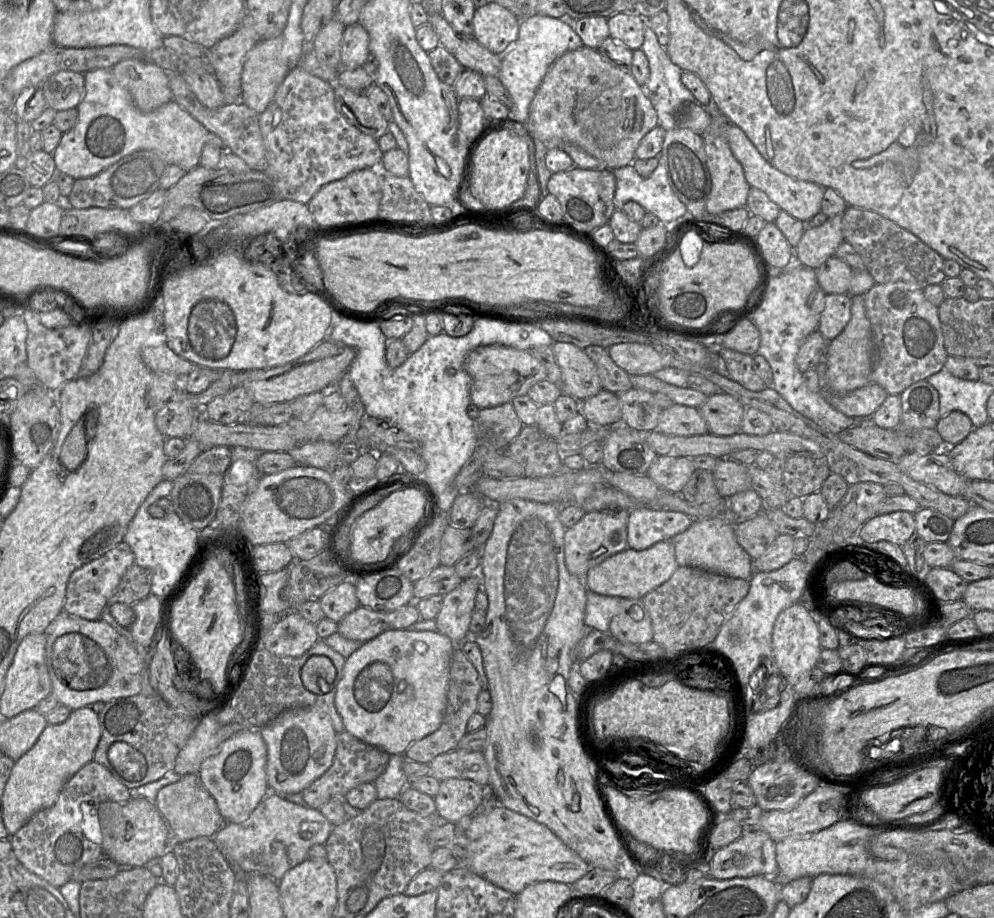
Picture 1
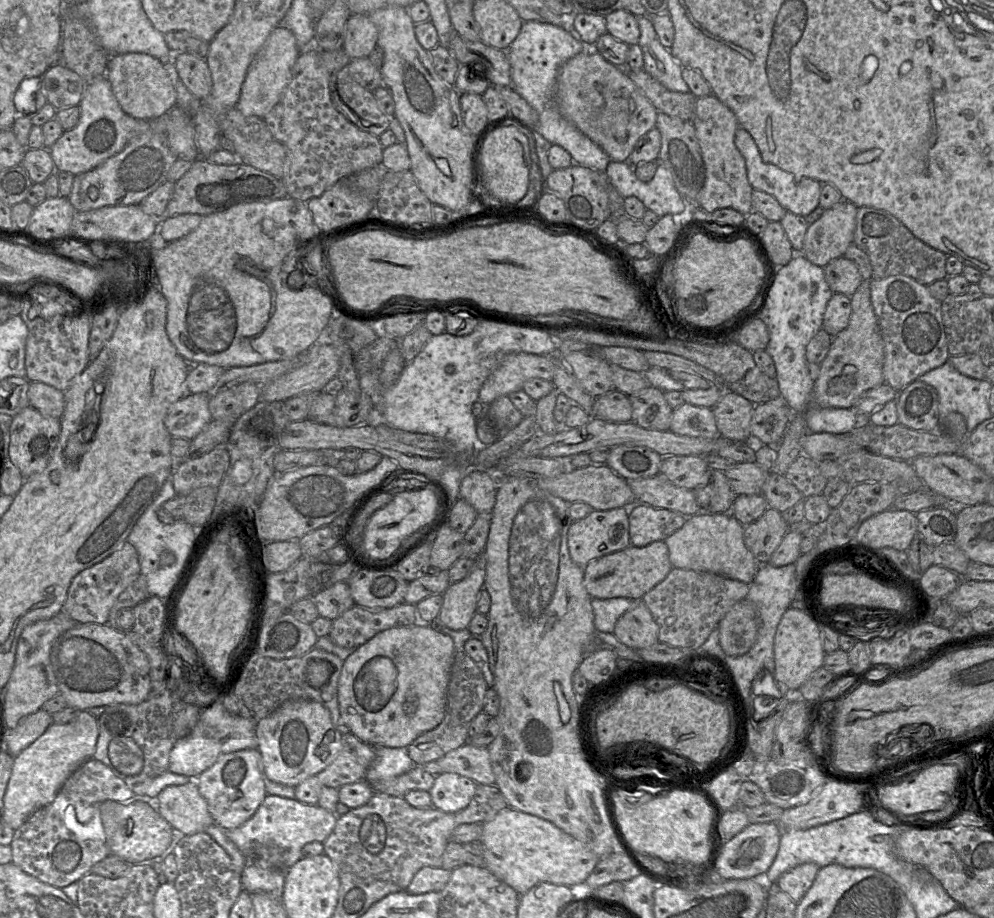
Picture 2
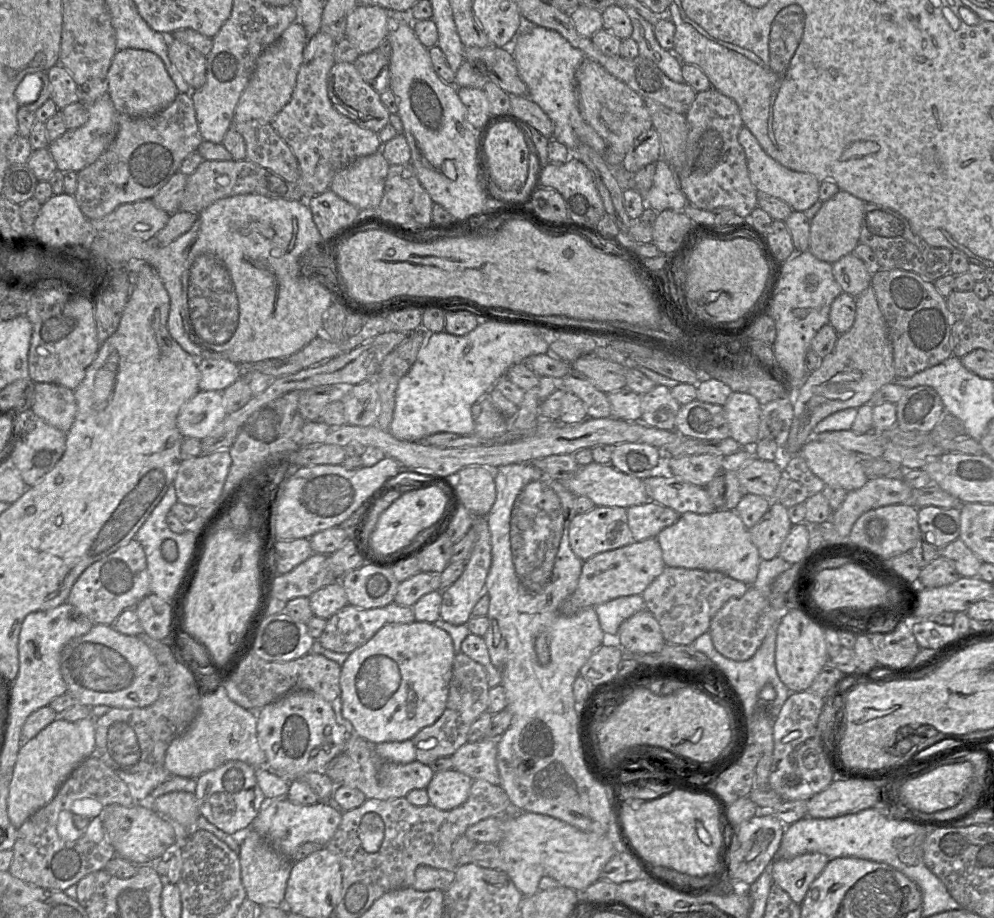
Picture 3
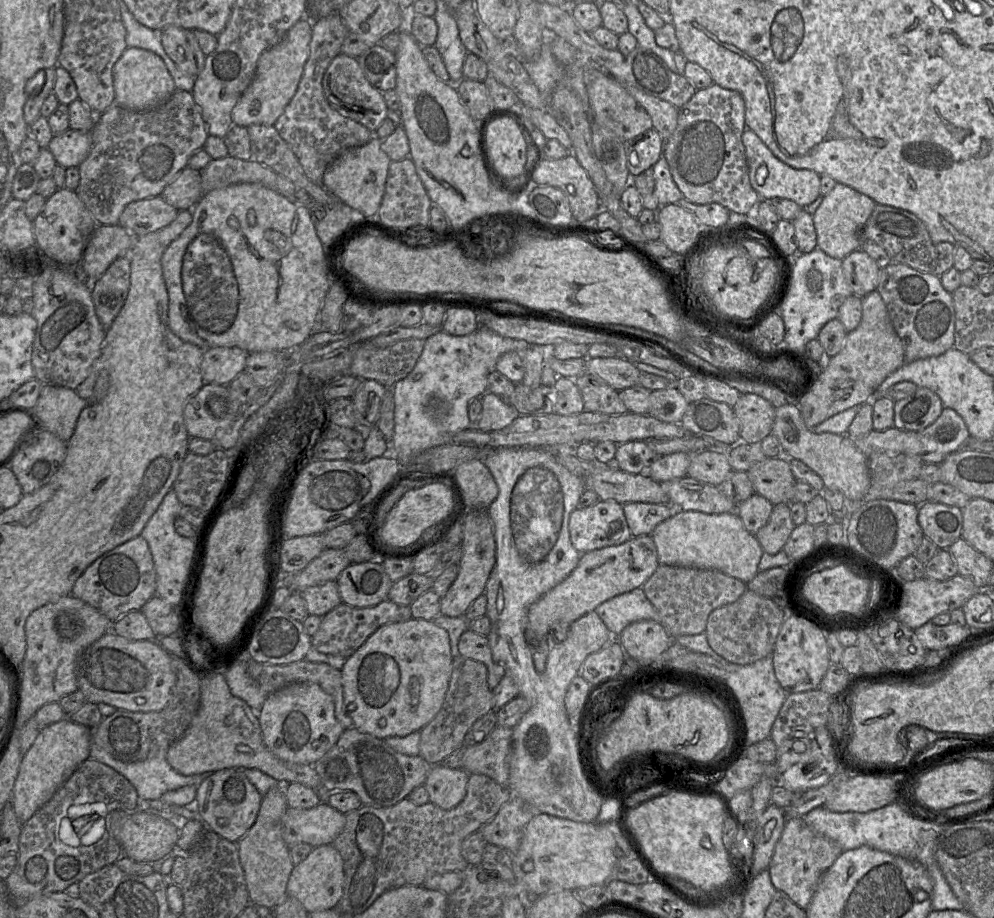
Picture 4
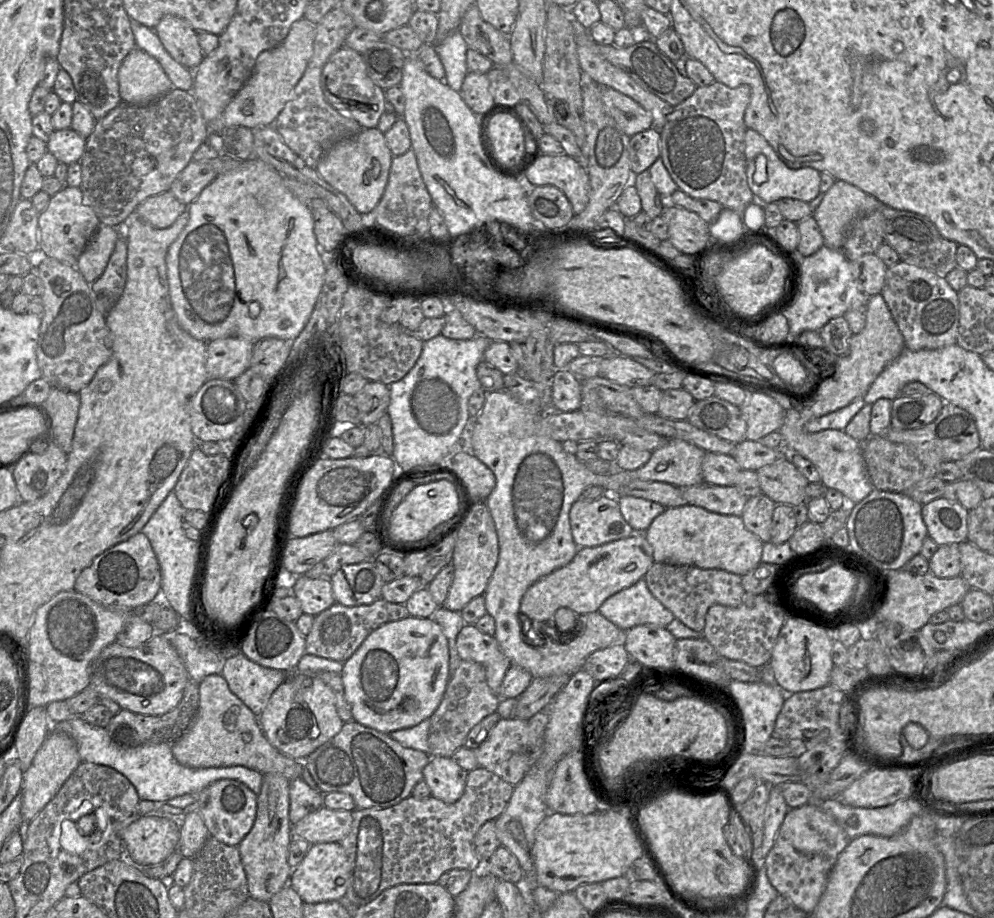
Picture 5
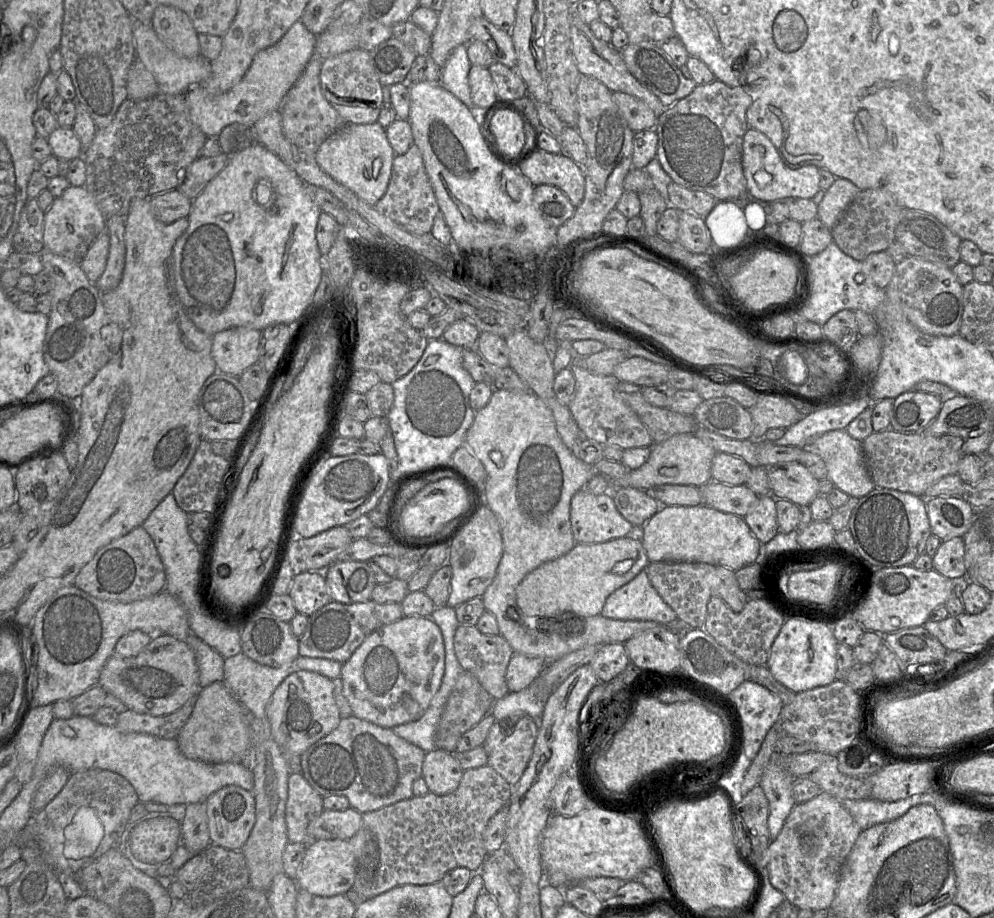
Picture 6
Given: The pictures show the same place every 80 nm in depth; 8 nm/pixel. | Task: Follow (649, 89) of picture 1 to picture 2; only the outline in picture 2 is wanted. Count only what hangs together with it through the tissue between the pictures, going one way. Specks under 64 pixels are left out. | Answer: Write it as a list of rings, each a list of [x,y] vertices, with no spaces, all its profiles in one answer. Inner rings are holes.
[[[637,17],[637,23],[640,30],[638,45],[643,53],[644,71],[668,90],[681,93],[690,92],[682,77],[682,65],[660,43],[651,17]]]

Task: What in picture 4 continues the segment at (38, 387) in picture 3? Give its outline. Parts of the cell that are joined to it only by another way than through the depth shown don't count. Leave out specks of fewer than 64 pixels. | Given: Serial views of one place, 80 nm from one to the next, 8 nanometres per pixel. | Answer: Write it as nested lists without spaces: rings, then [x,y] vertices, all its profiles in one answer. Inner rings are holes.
[[[44,385],[31,412],[35,422],[43,429],[68,442],[84,407],[85,400],[75,390],[63,386]]]

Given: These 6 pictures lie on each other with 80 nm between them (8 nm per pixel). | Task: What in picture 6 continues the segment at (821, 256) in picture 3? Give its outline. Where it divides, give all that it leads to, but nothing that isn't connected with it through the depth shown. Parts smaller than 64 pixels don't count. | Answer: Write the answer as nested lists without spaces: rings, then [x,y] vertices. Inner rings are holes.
[[[836,178],[817,206],[817,218],[831,230],[859,191],[861,190],[851,181]]]

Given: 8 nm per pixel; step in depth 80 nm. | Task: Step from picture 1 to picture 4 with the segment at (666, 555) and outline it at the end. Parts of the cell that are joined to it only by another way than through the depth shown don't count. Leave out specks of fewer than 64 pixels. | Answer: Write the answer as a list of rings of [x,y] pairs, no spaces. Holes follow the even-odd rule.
[[[651,535],[631,537],[619,545],[585,552],[568,577],[529,607],[524,631],[533,629],[533,637],[538,639],[554,632],[558,640],[563,642],[574,621],[608,599],[642,587],[658,566],[657,549]]]

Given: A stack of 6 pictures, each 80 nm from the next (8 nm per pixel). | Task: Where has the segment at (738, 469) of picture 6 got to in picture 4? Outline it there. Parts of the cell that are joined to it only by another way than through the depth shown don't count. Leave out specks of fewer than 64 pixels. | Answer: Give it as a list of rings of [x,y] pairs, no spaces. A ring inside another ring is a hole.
[[[703,450],[691,454],[691,461],[687,469],[687,476],[698,481],[718,486],[732,470],[727,451]]]

